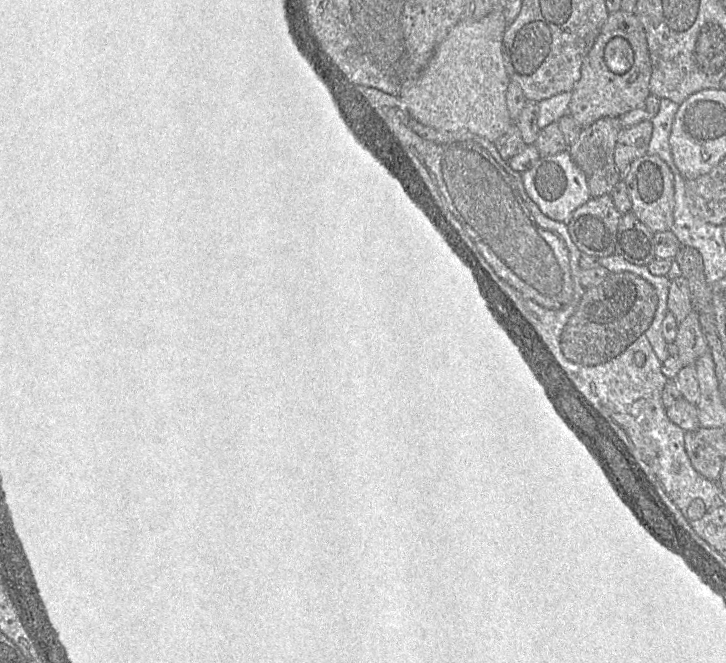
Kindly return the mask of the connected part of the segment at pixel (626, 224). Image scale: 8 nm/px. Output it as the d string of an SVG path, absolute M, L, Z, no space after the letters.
M632 212L625 213L619 221L614 254L632 264L648 266L656 258L654 234Z

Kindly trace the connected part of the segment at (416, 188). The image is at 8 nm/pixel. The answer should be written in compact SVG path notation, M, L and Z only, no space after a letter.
M318 49L316 54L320 66L320 68L317 68L316 70L329 86L340 114L348 127L357 139L401 182L404 191L418 206L420 206L454 250L454 243L448 235L448 230L458 231L438 206L411 159L401 148L381 117L369 105L366 98L356 89L356 86L349 82Z

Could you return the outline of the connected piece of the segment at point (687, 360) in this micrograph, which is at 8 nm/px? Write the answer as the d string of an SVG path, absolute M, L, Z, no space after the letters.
M691 310L686 318L678 324L674 343L678 347L678 359L683 366L694 365L701 355L709 351L695 310Z

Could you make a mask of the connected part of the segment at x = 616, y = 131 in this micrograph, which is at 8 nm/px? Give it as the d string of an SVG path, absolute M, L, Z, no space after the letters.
M604 117L584 127L577 140L569 147L572 160L584 172L592 198L610 194L615 185L622 179L618 171L614 152L618 137L624 129L620 117Z

